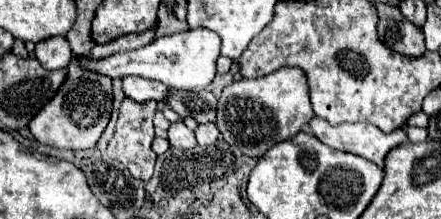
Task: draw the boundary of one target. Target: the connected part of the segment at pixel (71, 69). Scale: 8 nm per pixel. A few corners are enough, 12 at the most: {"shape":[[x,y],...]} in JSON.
{"shape":[[111,78],[67,82],[29,122],[41,144],[93,148],[113,108]]}

